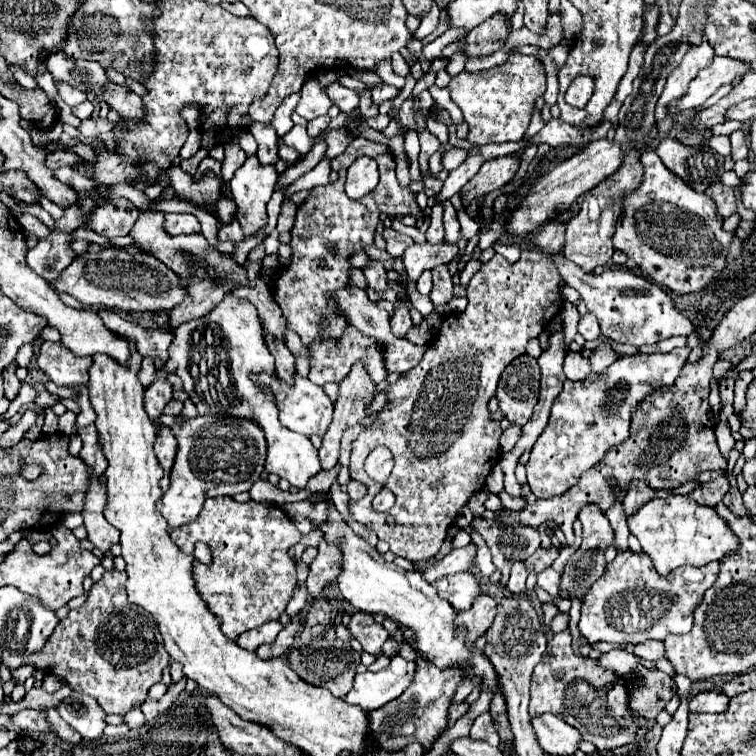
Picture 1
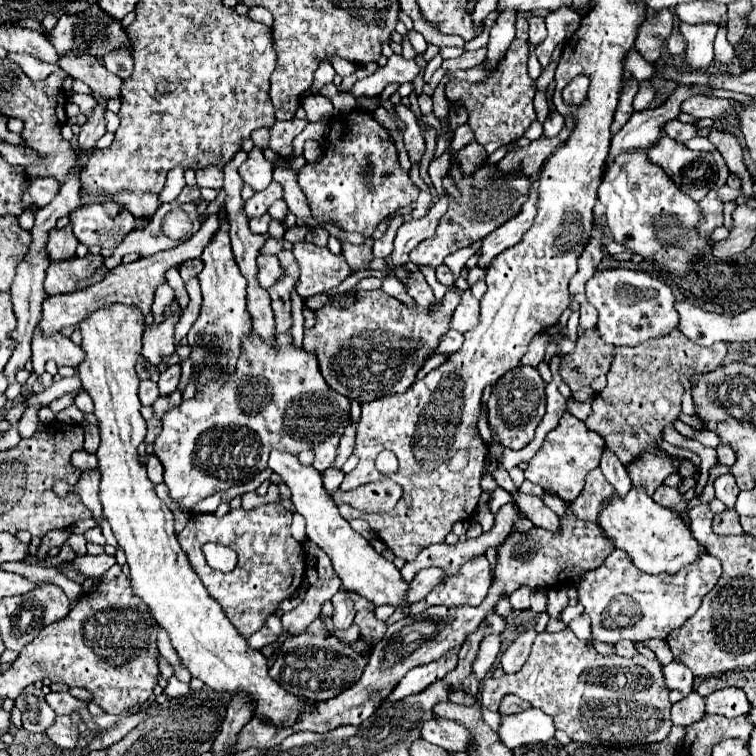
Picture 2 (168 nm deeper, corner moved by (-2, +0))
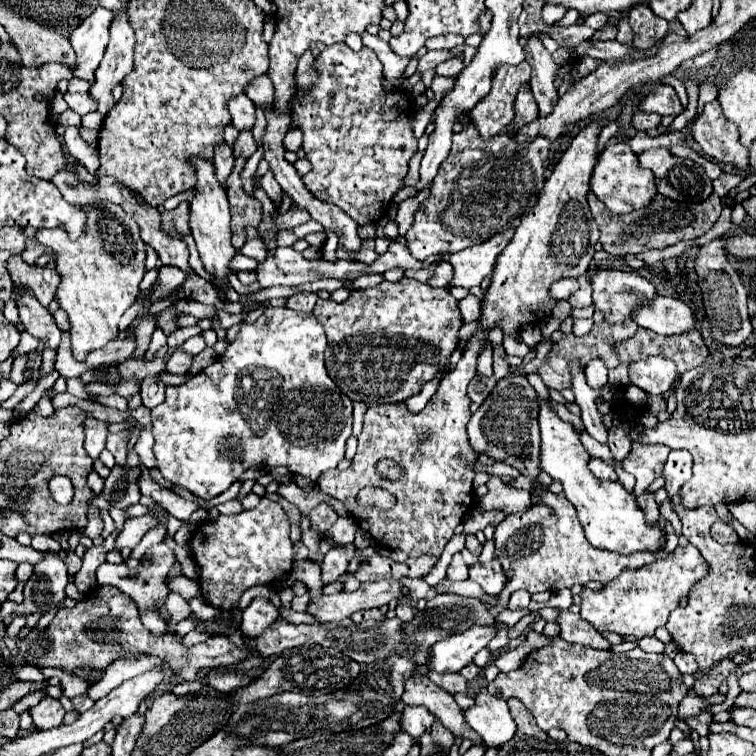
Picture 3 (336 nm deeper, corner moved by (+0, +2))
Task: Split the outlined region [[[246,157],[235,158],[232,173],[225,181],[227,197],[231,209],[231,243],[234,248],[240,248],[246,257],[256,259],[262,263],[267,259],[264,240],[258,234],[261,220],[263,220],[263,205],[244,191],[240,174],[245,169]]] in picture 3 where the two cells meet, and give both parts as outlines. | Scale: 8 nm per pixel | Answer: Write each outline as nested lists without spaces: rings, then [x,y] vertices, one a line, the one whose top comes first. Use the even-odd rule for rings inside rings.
[[[246,157],[235,158],[232,173],[225,181],[231,209],[231,243],[234,248],[243,247],[247,240],[247,228],[257,228],[263,220],[263,205],[244,191],[240,174],[245,169]]]
[[[247,228],[247,240],[243,247],[241,247],[241,253],[246,255],[246,257],[251,257],[256,259],[259,263],[262,263],[267,259],[269,252],[266,251],[264,240],[258,234],[257,228]]]

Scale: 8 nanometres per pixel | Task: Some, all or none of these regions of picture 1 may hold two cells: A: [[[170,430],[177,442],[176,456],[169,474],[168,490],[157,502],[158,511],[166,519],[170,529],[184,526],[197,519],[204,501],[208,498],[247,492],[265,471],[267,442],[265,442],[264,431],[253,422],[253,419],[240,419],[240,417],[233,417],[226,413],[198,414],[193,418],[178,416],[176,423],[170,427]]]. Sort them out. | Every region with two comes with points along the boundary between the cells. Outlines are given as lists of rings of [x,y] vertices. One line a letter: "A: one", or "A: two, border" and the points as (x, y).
A: one

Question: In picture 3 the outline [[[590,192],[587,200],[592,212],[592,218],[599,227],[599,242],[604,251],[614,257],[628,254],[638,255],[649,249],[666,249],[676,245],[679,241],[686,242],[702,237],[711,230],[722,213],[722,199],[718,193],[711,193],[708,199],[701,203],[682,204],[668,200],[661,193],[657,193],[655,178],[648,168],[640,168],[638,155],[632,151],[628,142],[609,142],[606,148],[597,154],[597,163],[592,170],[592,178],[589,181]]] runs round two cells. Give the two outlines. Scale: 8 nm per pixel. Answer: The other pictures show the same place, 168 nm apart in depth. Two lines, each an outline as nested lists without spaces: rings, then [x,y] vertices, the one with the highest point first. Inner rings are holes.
[[[609,142],[606,148],[597,154],[597,163],[589,181],[590,192],[594,193],[614,214],[637,211],[649,205],[657,194],[655,178],[648,168],[640,168],[638,155],[632,151],[628,142]]]
[[[588,192],[587,200],[592,218],[599,227],[599,242],[602,243],[604,251],[614,257],[638,255],[649,249],[662,250],[676,245],[679,241],[686,242],[702,237],[711,230],[722,213],[722,199],[715,192],[701,203],[693,204],[671,201],[657,193],[648,206],[625,214],[612,213],[594,193]]]

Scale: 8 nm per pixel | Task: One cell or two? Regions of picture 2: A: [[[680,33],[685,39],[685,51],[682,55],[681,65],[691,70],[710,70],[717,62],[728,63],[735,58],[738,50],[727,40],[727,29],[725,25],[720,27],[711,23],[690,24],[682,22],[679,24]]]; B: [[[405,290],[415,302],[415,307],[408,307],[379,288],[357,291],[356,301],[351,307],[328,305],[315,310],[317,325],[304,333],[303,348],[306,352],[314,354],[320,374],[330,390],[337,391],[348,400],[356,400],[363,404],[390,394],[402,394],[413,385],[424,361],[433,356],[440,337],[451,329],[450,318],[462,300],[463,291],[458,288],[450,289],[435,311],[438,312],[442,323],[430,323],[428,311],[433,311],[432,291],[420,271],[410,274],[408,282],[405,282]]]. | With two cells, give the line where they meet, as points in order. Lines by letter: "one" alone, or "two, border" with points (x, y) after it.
A: two, border (718, 27), (712, 45), (713, 57), (716, 62)
B: one

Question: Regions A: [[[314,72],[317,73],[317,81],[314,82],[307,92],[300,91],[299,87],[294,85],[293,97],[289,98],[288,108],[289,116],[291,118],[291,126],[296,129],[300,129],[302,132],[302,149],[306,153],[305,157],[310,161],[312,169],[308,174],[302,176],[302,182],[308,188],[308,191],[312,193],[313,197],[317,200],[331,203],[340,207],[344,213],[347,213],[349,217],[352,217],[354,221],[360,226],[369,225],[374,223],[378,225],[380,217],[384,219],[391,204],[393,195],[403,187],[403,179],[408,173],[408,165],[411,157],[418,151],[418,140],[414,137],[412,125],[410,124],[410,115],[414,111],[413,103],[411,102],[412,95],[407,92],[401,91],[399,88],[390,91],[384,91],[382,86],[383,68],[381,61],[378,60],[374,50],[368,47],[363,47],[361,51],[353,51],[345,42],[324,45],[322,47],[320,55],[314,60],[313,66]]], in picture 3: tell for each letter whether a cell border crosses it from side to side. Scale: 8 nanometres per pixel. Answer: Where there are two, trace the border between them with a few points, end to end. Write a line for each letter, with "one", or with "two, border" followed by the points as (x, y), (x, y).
A: one

